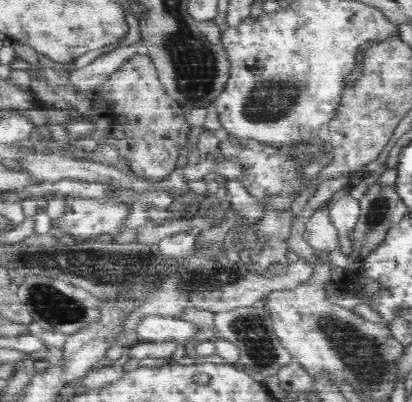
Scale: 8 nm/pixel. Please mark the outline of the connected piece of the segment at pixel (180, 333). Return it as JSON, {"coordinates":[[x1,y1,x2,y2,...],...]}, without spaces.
{"coordinates":[[144,315,135,328,137,335,142,338,144,342,168,342,176,341,176,346,186,345,192,339,195,339,196,333,200,330,197,326,194,326,191,322,180,320,172,317,162,317,158,315]]}

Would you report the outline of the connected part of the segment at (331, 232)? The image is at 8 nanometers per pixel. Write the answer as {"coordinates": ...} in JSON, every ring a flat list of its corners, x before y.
{"coordinates":[[329,207,314,211,305,224,303,238,316,252,329,254,339,246,337,228,330,220]]}

